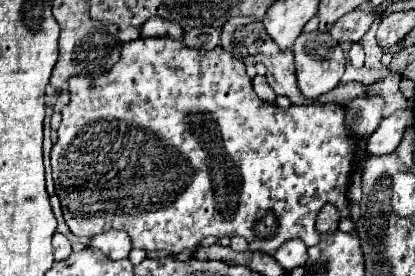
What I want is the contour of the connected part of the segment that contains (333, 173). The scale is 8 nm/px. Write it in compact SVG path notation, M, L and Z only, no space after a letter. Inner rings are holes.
M152 37L152 39L136 39L136 41L124 43L120 61L98 79L74 75L70 79L70 103L62 111L58 139L52 145L54 185L56 185L58 199L62 203L64 221L74 235L94 237L108 229L124 229L132 237L134 247L140 247L146 251L168 251L174 255L180 253L182 249L194 249L208 235L214 235L214 237L240 235L240 237L248 239L252 251L262 251L268 255L274 255L274 251L290 239L302 239L308 247L316 245L320 241L320 233L316 231L314 221L316 221L316 215L322 205L332 203L340 209L342 217L350 215L348 181L350 181L350 173L352 173L352 161L354 161L354 151L352 151L352 141L348 137L348 131L344 127L344 107L342 105L338 105L338 103L304 105L304 107L290 105L288 109L282 109L278 105L266 103L266 101L258 99L258 95L254 93L252 81L246 75L246 65L242 61L234 59L222 47L216 47L212 51L192 49L172 37ZM268 211L276 217L276 229L270 237L258 237L254 231L254 225L256 225L258 217L264 217Z

